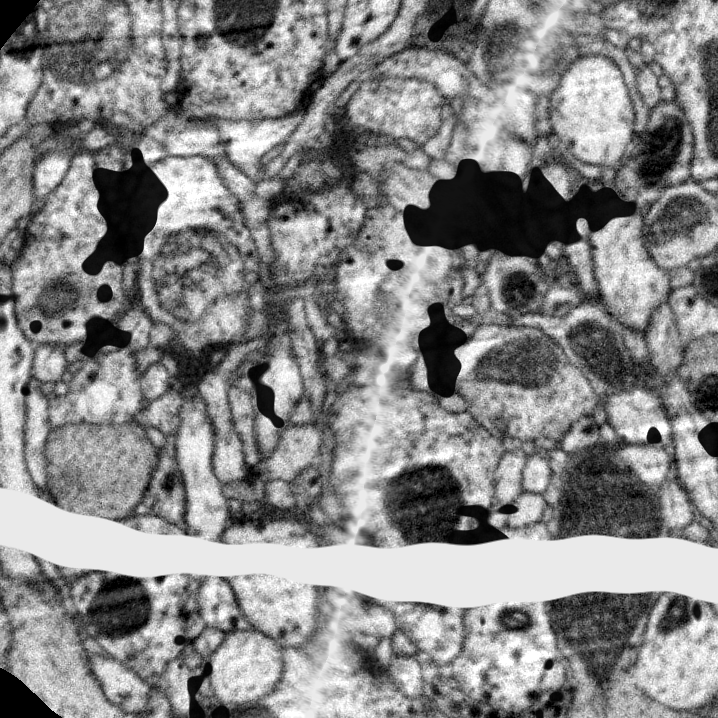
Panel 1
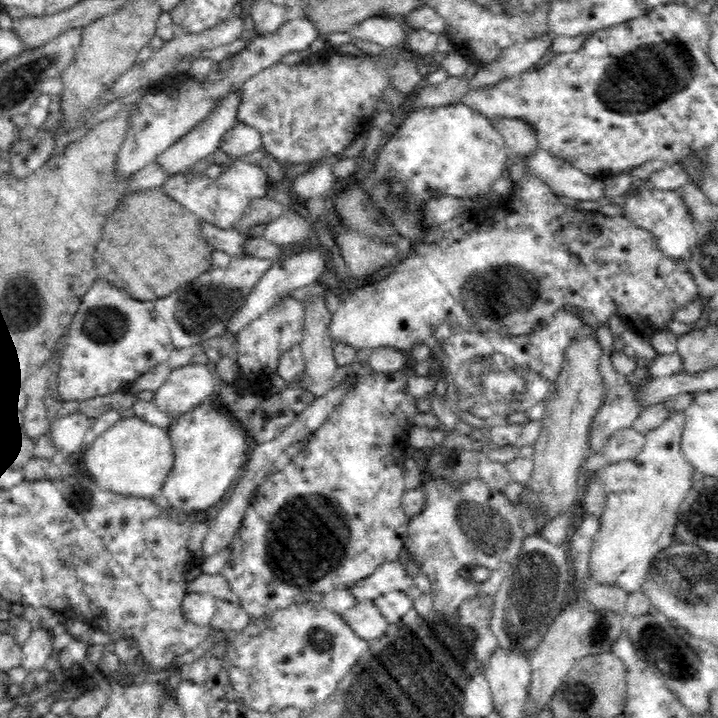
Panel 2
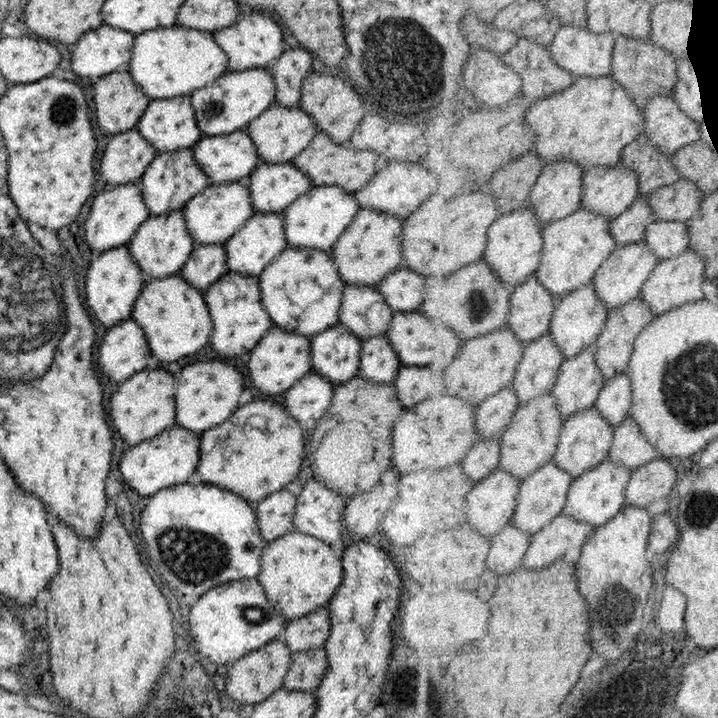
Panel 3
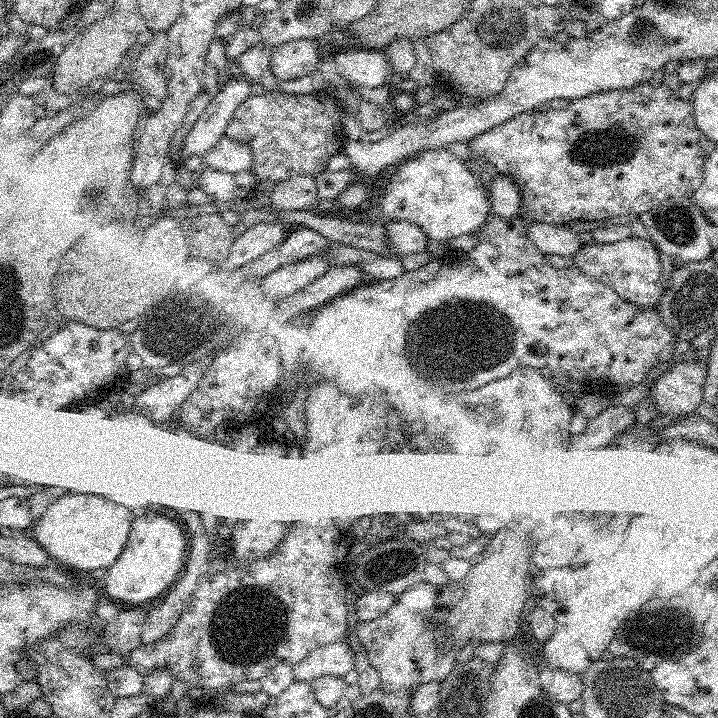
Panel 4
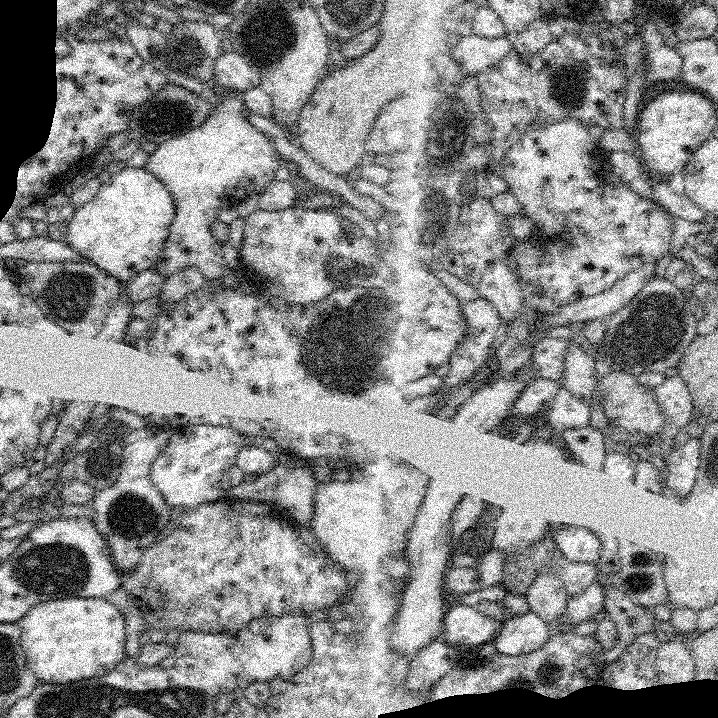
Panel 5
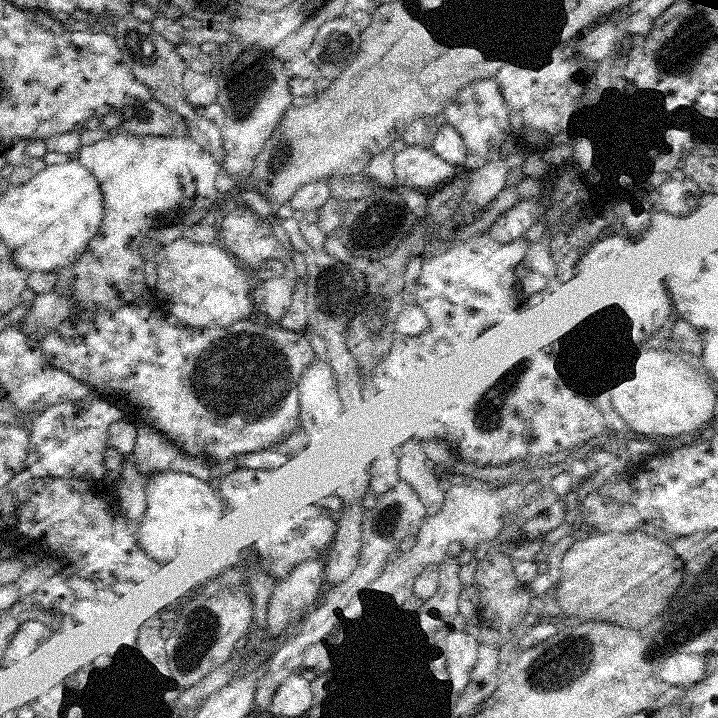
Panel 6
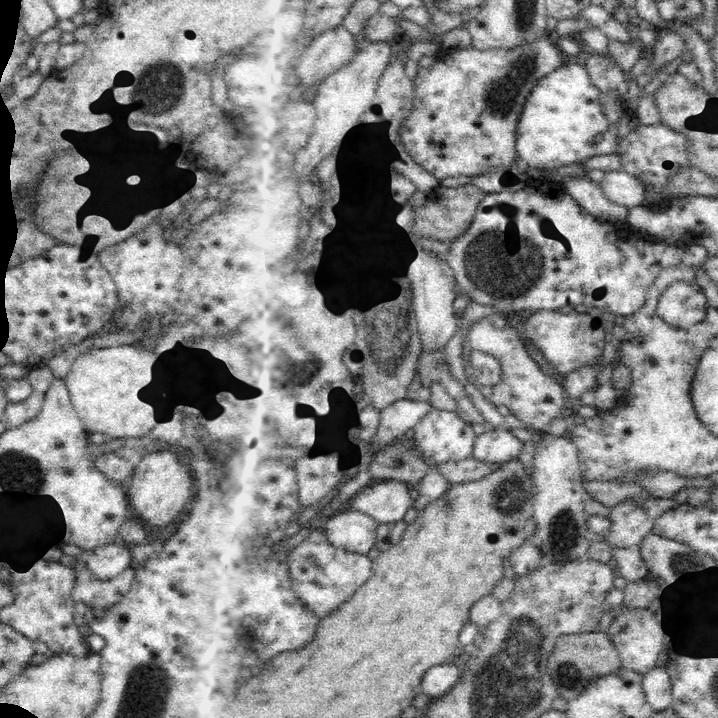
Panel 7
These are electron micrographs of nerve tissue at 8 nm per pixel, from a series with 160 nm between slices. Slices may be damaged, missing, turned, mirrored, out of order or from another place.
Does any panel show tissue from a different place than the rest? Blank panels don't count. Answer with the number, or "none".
3

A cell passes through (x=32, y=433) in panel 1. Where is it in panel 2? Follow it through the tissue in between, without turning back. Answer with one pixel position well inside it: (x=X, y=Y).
(x=181, y=156)

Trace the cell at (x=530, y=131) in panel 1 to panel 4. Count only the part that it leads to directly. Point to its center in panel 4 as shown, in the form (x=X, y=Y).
(x=677, y=393)

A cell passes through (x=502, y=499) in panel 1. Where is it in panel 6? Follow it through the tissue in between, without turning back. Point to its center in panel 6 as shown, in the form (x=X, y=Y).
(x=420, y=168)

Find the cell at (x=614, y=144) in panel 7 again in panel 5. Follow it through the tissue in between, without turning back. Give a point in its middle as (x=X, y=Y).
(x=355, y=520)

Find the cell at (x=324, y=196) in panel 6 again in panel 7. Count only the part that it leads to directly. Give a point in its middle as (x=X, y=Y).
(x=499, y=445)

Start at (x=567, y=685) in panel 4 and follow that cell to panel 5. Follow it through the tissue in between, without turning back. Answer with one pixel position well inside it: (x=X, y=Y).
(x=232, y=71)

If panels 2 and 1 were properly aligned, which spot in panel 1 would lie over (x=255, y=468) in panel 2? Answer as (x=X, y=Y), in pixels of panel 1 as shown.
(x=336, y=538)

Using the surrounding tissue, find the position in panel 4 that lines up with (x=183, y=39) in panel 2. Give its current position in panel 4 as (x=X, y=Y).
(x=168, y=53)

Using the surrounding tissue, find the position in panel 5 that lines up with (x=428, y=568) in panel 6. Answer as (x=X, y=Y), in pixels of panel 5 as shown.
(x=565, y=405)

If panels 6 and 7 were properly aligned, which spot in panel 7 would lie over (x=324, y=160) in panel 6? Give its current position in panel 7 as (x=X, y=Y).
(x=468, y=490)

